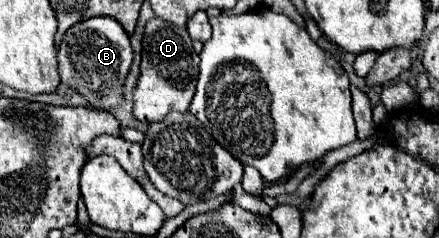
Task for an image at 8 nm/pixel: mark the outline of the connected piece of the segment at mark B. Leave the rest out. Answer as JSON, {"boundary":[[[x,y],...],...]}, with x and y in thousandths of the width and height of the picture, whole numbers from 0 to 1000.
{"boundary":[[[210,76],[164,109],[132,210],[132,311],[137,336],[173,378],[219,454],[246,462],[282,429],[282,345],[292,328],[296,277],[305,261],[305,210],[296,193],[296,151],[282,134],[278,101],[255,76]]]}

